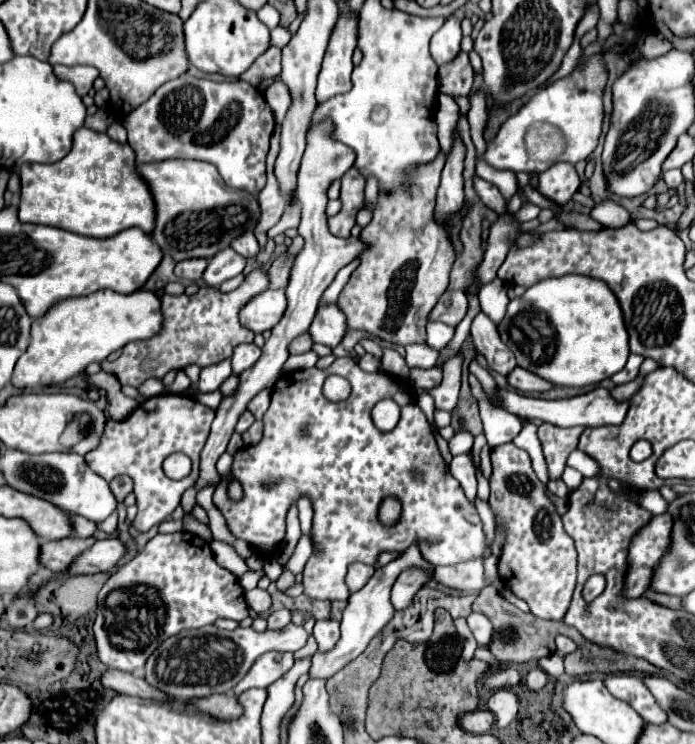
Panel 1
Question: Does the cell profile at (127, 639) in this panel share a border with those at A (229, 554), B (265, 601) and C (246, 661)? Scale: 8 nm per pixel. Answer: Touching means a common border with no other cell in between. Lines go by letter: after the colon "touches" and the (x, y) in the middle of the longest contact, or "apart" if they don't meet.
A: touches (220, 563)
B: touches (246, 603)
C: touches (173, 636)

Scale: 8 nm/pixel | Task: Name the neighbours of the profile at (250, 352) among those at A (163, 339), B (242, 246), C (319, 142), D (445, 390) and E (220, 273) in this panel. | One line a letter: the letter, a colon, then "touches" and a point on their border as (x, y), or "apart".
A: touches (239, 344)
B: apart
C: touches (253, 364)
D: apart
E: apart

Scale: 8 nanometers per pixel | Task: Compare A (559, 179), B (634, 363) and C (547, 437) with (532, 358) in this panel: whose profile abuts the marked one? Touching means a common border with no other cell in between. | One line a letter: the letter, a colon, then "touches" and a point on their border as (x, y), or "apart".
A: apart
B: touches (622, 367)
C: apart

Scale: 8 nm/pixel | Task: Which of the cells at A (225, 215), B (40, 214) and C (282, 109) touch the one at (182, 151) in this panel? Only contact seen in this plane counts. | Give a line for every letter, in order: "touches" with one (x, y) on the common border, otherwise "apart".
A: touches (209, 163)
B: touches (134, 152)
C: touches (269, 107)

